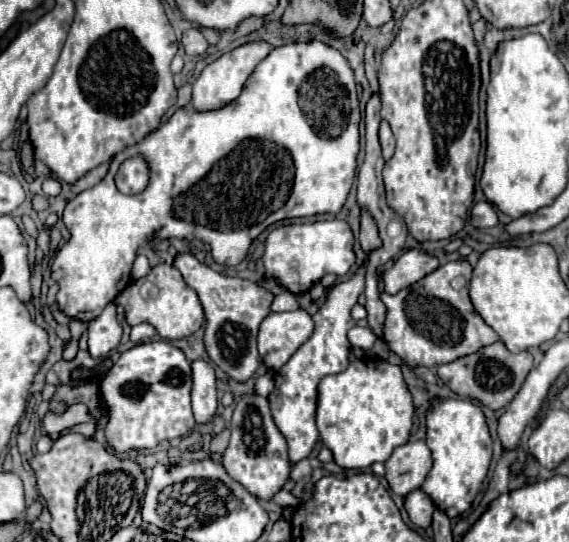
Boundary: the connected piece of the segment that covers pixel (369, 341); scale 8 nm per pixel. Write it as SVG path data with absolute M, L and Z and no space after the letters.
M355 325L349 331L349 341L351 341L353 347L369 351L373 347L373 343L377 341L377 335L375 335L375 331L371 327L359 327L359 325Z

